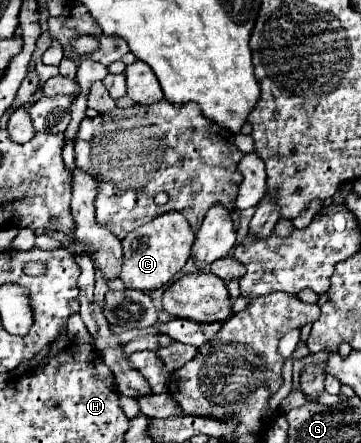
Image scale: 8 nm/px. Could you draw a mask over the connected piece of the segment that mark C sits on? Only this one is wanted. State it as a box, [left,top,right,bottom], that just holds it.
[120,212,194,292]

